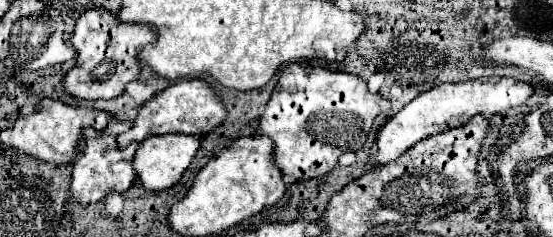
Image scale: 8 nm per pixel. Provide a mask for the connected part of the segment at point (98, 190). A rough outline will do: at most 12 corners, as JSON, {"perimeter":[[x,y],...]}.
{"perimeter":[[85,130],[69,190],[81,206],[135,180],[137,144]]}

